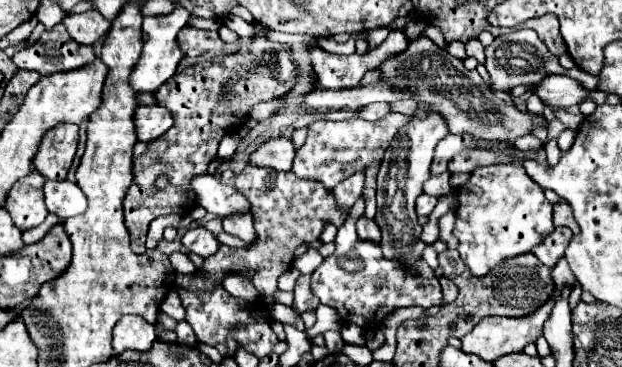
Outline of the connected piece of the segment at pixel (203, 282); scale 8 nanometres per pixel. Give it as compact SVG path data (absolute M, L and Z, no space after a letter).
M246 166L236 176L236 190L240 190L252 202L252 216L258 234L256 240L248 250L220 246L218 254L206 258L204 266L200 268L204 278L176 274L178 286L188 290L208 290L216 282L222 282L226 274L236 272L248 276L262 296L272 296L278 290L276 280L290 268L292 252L302 244L312 244L317 240L326 223L340 228L348 218L348 213L337 208L332 190L324 188L320 182L298 178L292 170L276 172L272 168Z

